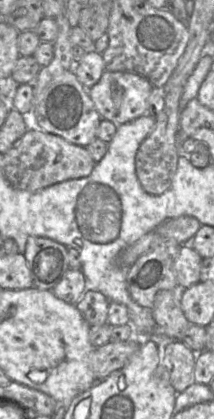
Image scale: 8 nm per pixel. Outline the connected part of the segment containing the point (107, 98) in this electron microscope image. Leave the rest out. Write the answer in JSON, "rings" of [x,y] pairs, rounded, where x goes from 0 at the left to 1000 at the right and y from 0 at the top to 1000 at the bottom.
{"rings":[[[491,167],[411,224],[477,284],[565,298],[696,274],[692,234],[715,215],[710,200],[645,177]]]}

